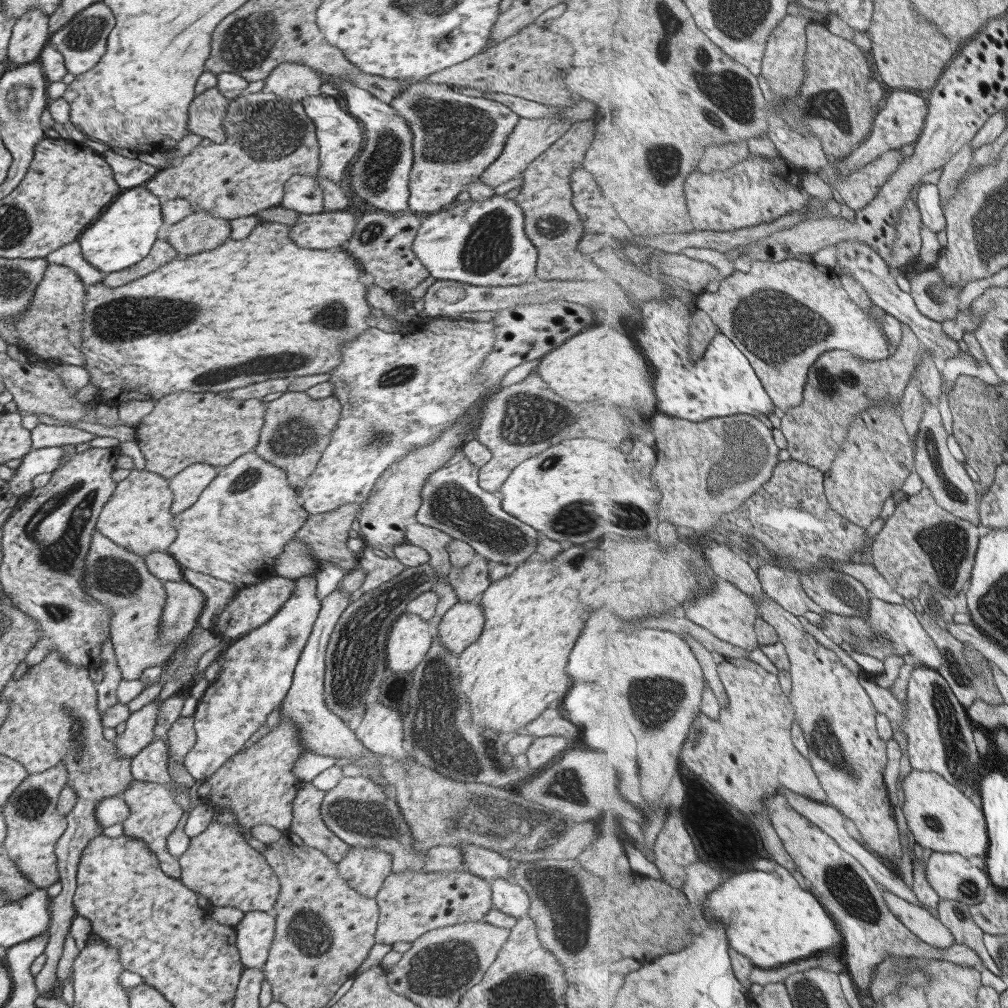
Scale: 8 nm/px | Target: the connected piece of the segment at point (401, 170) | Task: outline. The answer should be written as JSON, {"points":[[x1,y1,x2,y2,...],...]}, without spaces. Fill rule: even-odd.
{"points":[[342,76,339,78,343,82,335,92,344,96,346,111,363,124,363,136,365,136,363,150,359,152,357,160,350,168,349,186,359,200,367,202,373,208,378,208,384,213,406,212,409,171,413,162,412,130,391,104,379,102,377,98,357,88,346,78]]}

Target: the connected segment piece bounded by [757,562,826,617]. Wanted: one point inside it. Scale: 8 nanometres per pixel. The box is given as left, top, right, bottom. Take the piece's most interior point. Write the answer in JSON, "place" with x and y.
{"place":[784,588]}

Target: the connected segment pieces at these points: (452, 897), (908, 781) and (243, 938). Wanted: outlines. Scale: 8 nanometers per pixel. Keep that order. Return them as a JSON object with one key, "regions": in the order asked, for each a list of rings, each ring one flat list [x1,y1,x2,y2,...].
{"regions":[[[467,870,454,873,390,872,374,896,378,906,374,942,390,945,393,942,413,942,434,929,482,921,492,907,490,884]],[[912,769,902,780,902,789,905,801,902,807,908,829,913,834,914,842,922,848,931,849,939,853,958,853,967,859,983,857,990,850,990,834,985,814,973,800,969,800,965,794,953,783,949,783,943,775,931,771]],[[252,911,243,914,234,927,235,944,243,968,263,966,274,937,274,916,270,912]]]}

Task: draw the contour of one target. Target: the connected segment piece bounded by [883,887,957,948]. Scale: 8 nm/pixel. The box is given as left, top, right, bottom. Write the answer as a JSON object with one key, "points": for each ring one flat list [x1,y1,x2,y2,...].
{"points":[[883,887,886,903,892,913,909,928,918,938,937,948,949,948,956,945,955,934,925,907,910,903]]}

